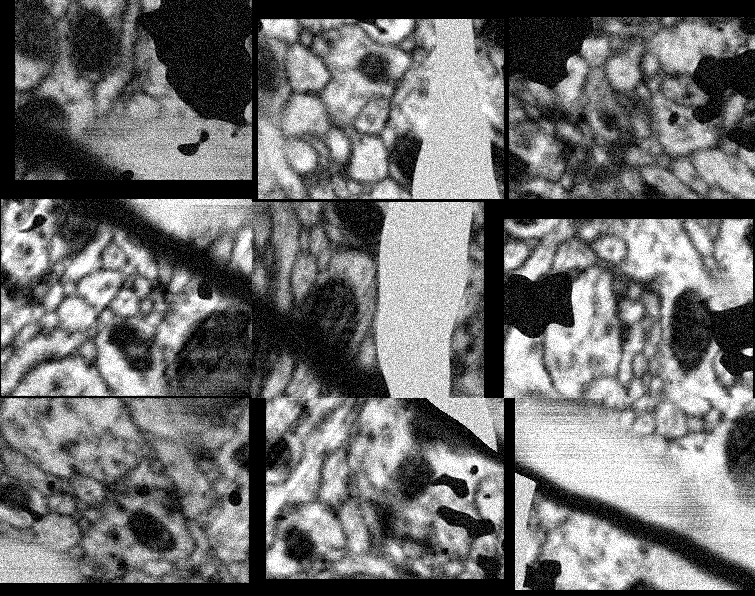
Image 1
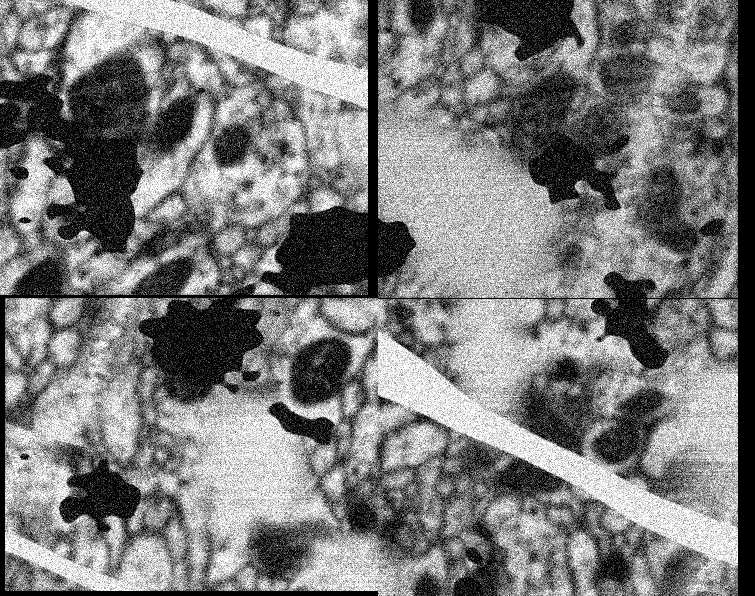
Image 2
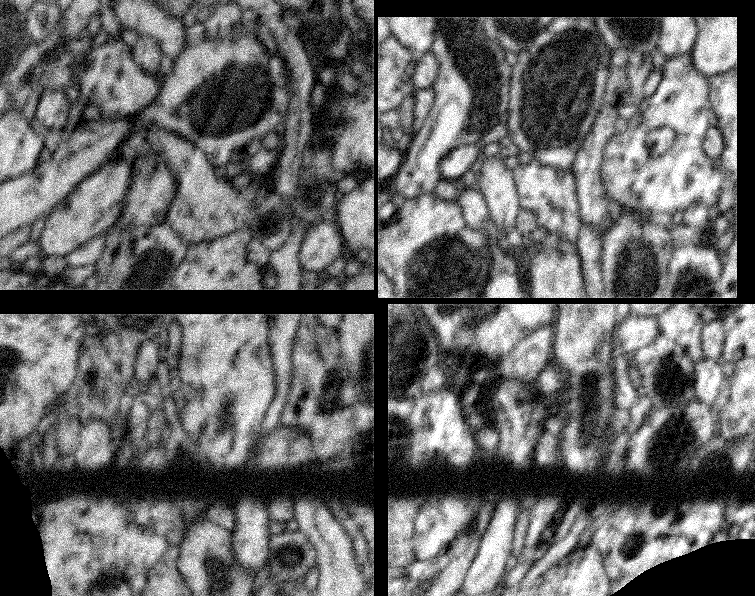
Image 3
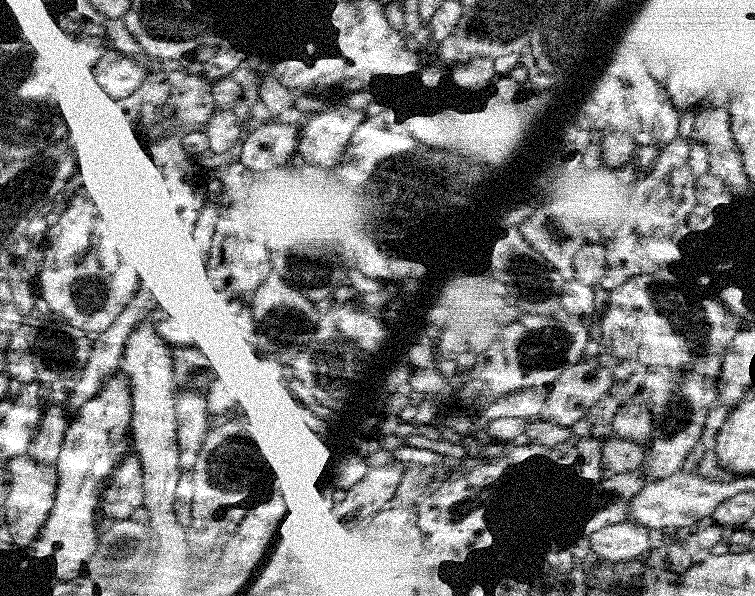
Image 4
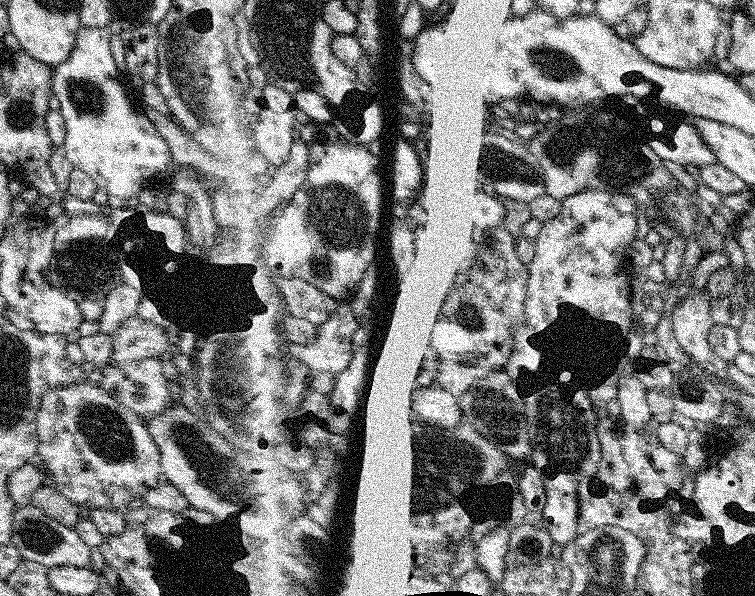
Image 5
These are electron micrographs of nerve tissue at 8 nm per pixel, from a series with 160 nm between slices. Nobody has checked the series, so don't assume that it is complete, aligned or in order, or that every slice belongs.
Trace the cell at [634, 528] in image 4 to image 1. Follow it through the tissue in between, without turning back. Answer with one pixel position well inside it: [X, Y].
[59, 533]

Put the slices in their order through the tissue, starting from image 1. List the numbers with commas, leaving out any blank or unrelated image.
1, 2, 5, 3, 4

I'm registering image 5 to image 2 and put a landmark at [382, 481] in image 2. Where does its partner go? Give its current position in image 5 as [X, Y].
[735, 179]

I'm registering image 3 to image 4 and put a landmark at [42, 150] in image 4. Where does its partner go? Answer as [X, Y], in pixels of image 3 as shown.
[145, 246]

